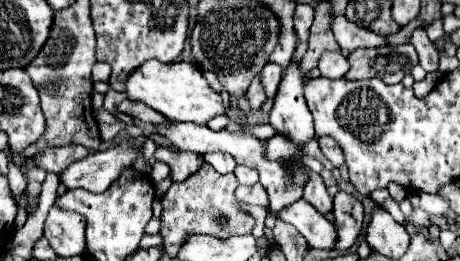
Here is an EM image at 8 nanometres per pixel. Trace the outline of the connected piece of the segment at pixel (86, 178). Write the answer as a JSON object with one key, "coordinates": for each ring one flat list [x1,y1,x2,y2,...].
{"coordinates":[[119,144,107,150,85,156,83,160,73,162,59,174,59,182,67,188,83,188,89,192,105,192,113,180,125,168,133,166,137,154,135,144]]}

